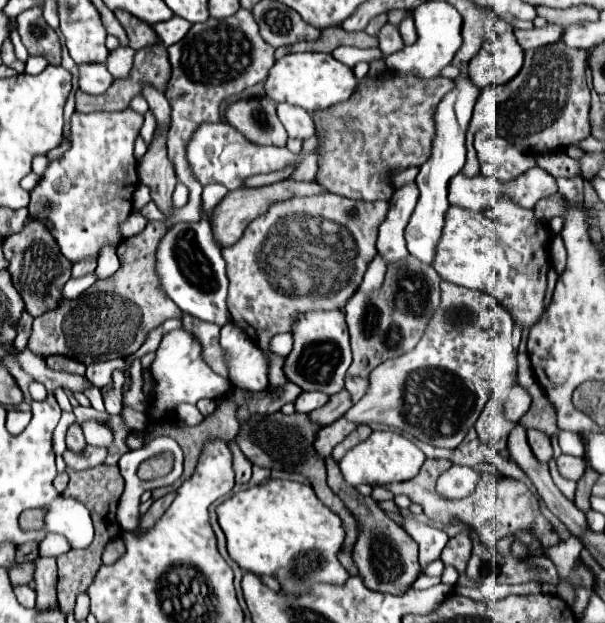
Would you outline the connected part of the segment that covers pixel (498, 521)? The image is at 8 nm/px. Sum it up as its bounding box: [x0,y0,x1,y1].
[382,459,558,547]

